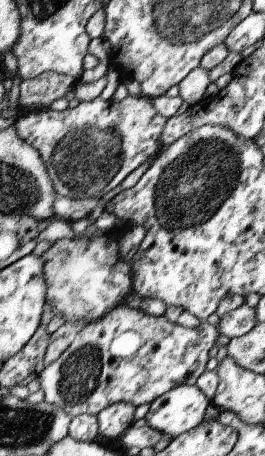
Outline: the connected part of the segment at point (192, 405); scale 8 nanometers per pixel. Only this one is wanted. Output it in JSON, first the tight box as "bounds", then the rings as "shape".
{"bounds":[146,385,211,439],"shape":[[[179,385],[150,404],[146,423],[174,439],[202,424],[211,404],[197,385]]]}

